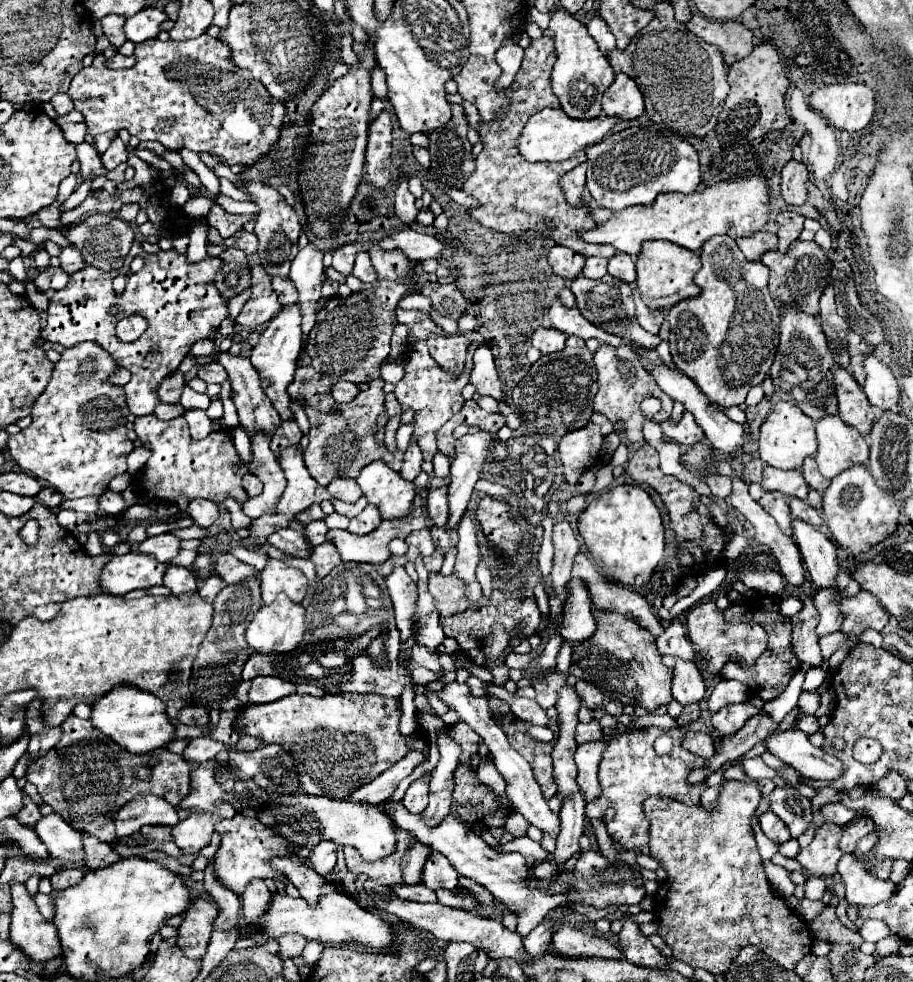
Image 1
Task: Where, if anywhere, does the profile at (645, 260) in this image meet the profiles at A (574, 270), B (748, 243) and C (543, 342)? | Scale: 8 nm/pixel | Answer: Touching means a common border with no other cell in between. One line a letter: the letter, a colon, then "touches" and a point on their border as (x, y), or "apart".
A: apart
B: apart
C: apart

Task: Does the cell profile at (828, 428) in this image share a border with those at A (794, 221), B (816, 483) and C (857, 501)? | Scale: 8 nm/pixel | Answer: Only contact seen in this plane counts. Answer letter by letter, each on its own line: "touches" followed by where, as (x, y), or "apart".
A: apart
B: touches (819, 470)
C: touches (847, 469)

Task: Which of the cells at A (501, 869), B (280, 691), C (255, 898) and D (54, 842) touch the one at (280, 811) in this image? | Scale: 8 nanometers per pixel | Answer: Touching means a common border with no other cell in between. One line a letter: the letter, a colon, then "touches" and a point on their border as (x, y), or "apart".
A: touches (388, 815)
B: apart
C: apart
D: apart

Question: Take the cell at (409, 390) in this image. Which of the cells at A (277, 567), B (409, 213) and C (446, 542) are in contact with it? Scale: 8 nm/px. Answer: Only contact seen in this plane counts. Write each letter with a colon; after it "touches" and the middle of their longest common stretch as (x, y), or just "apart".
A: apart
B: apart
C: apart

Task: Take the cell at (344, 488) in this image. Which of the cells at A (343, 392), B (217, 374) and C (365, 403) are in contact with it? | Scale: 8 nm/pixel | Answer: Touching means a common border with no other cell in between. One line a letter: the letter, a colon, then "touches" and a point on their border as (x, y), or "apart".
A: apart
B: apart
C: touches (340, 477)

